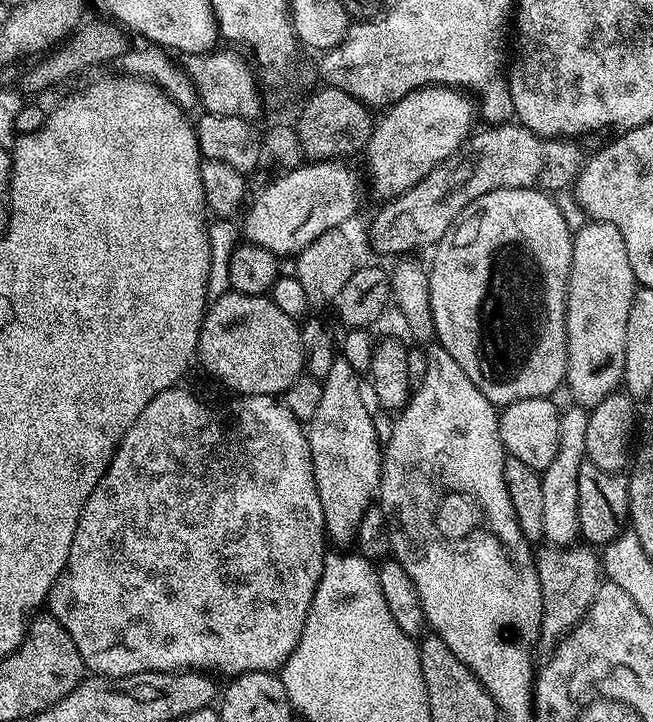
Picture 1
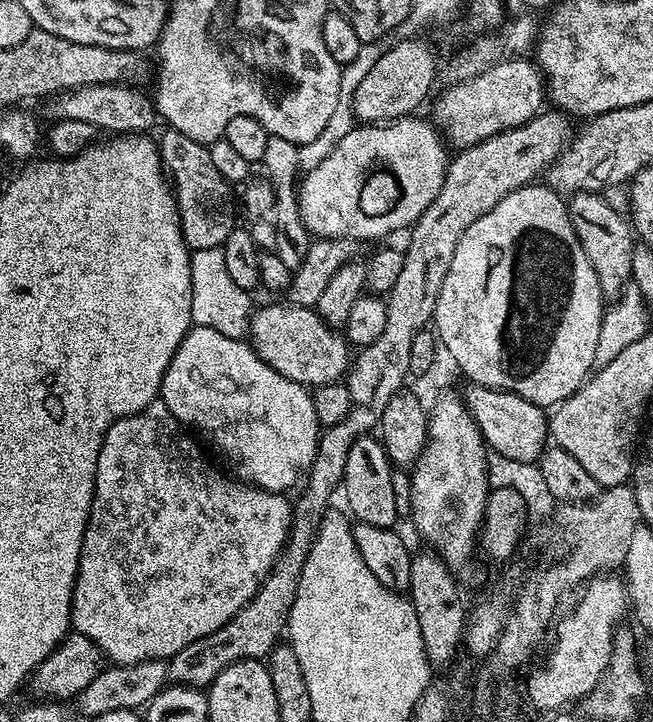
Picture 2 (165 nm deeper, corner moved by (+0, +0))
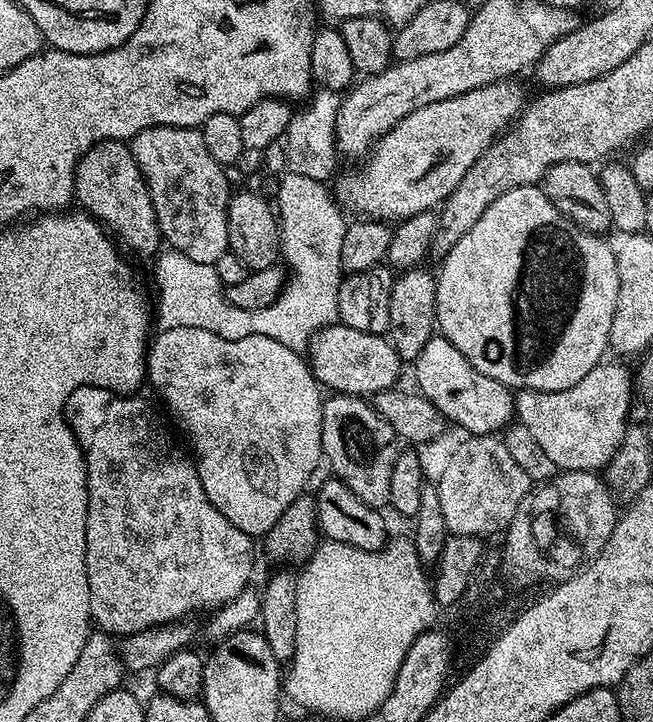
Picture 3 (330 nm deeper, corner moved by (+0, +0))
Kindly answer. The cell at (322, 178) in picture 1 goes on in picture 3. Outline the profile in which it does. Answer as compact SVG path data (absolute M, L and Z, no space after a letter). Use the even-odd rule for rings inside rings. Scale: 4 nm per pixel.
M509 78L499 80L493 84L482 86L478 90L470 90L466 94L458 94L454 98L446 98L442 102L430 102L426 106L422 106L418 110L414 110L410 114L406 114L406 118L402 118L402 122L398 122L387 134L380 137L376 141L370 155L363 161L364 164L360 168L360 178L356 176L348 177L340 188L339 199L343 200L354 210L360 212L359 215L368 217L369 219L378 219L385 222L399 222L406 217L412 217L414 214L426 212L443 203L443 200L450 195L458 186L466 174L466 170L470 170L470 166L474 166L474 162L478 162L478 158L482 158L482 154L486 149L496 141L497 136L508 129L508 125L524 111L526 107L526 99L524 100L524 88L515 79Z

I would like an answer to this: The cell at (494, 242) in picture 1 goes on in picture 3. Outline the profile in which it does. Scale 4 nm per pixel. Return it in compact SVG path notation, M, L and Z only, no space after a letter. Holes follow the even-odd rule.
M527 184L521 188L512 188L502 198L498 198L470 226L470 234L462 234L462 238L450 249L448 255L443 257L444 264L436 276L436 323L439 335L449 340L462 354L466 354L475 368L482 374L502 382L509 390L528 389L530 391L558 391L568 390L576 382L594 370L597 364L605 359L604 351L609 351L608 339L610 338L610 326L614 319L614 310L618 305L618 267L615 255L612 253L612 245L608 240L604 241L603 235L587 232L585 228L578 227L564 217L550 202L543 187Z

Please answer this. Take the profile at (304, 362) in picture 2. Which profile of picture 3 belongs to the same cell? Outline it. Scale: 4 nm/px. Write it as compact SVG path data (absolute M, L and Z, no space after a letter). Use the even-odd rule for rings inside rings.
M339 322L321 328L306 349L316 383L336 394L370 398L374 393L397 387L402 361L387 335L366 334Z

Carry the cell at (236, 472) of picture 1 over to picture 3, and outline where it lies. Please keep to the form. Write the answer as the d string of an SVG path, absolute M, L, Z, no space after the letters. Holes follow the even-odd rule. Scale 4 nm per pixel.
M82 386L78 390L74 390L74 394L70 394L68 399L68 406L66 409L66 419L69 424L72 425L72 432L75 434L76 439L81 442L86 442L86 451L84 454L84 465L88 471L88 517L86 518L86 574L88 575L88 585L90 586L90 614L92 615L91 623L95 625L99 631L107 632L113 637L119 638L122 636L129 636L134 634L138 630L146 630L147 628L153 628L159 624L173 624L176 620L183 620L191 617L191 612L204 612L209 610L215 610L222 607L224 604L230 602L240 591L249 587L250 581L248 580L252 576L252 544L254 544L253 537L248 536L242 530L238 530L238 526L234 526L229 522L223 514L220 513L210 502L210 498L206 498L206 490L202 490L202 482L198 478L196 473L196 465L193 457L189 455L183 447L179 448L178 445L172 441L172 436L168 433L166 425L160 421L160 416L147 404L144 400L139 400L139 395L136 394L117 394L106 390L105 388L99 388L98 386Z

